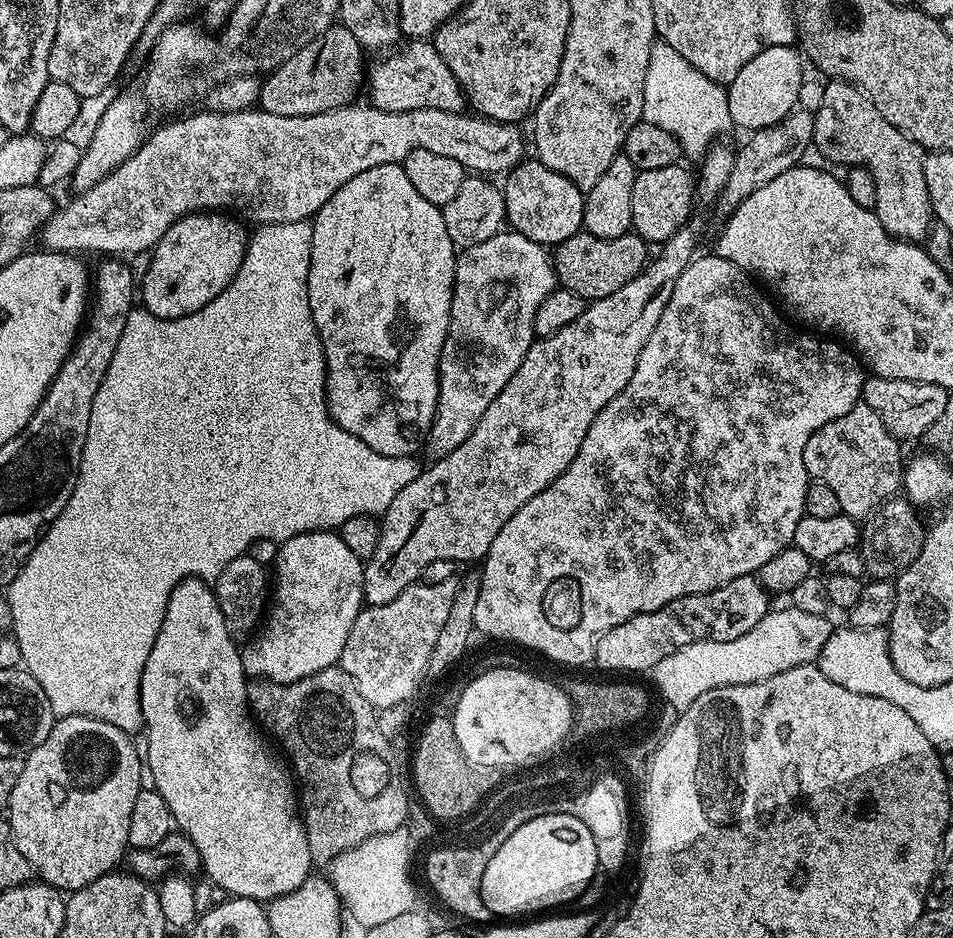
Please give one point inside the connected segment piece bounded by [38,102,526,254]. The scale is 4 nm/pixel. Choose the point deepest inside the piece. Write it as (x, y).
(268, 168)

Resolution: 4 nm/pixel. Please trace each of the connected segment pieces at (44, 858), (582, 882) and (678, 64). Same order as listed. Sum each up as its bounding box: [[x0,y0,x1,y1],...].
[[6,716,142,894],[481,814,598,918],[644,42,733,157]]

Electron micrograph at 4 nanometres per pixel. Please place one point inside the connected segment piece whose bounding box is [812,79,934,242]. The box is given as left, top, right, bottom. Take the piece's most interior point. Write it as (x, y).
(849, 129)

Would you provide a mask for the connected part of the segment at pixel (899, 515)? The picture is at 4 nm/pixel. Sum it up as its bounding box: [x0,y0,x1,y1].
[858,498,926,580]

